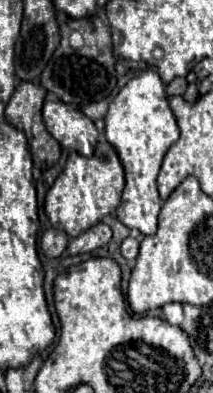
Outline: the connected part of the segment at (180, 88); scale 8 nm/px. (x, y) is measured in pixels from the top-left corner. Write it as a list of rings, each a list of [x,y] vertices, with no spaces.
[[[174,78],[174,80],[166,86],[166,94],[168,94],[170,98],[184,94],[184,90],[186,90],[186,78]]]

